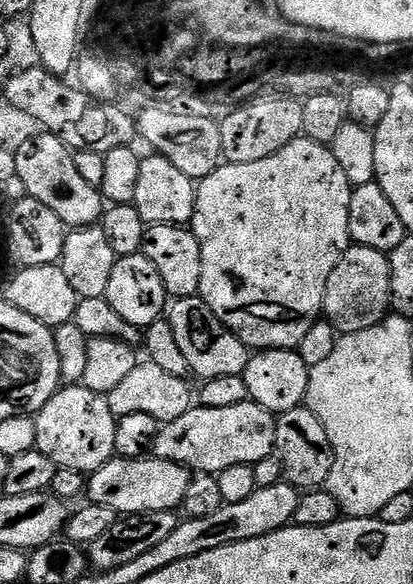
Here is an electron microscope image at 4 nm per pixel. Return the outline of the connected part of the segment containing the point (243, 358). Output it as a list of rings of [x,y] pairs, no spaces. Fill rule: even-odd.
[[[183,296],[175,299],[168,308],[168,319],[172,330],[176,333],[176,342],[184,358],[188,358],[188,366],[196,377],[202,376],[203,381],[212,378],[224,378],[227,374],[240,376],[248,366],[252,355],[251,349],[235,334],[202,300],[201,296]]]

